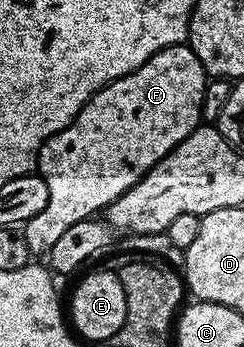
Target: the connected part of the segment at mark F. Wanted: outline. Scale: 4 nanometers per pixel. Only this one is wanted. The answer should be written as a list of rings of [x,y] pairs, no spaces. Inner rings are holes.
[[[185,43],[174,44],[152,54],[152,58],[148,58],[144,66],[132,70],[132,74],[105,84],[91,96],[67,128],[48,137],[38,151],[36,165],[37,175],[48,182],[48,206],[44,206],[44,210],[40,210],[40,214],[24,226],[31,257],[45,257],[68,226],[97,217],[112,202],[116,202],[120,194],[136,186],[143,174],[152,170],[152,166],[156,166],[156,162],[166,157],[180,141],[192,135],[202,120],[202,99],[207,83],[208,77],[200,58],[196,58],[194,51]]]

